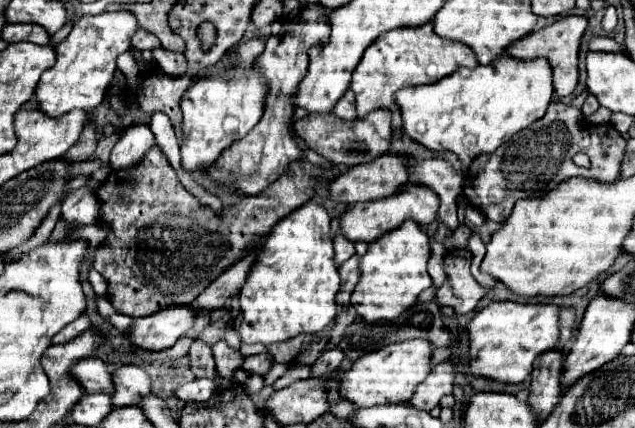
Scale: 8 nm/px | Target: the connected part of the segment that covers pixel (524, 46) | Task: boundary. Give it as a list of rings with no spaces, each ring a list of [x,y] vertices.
[[[566,16],[556,20],[550,26],[544,26],[536,32],[530,32],[526,38],[520,38],[506,50],[512,58],[518,60],[532,60],[532,58],[546,58],[552,68],[552,84],[554,84],[554,94],[558,98],[570,96],[578,84],[578,48],[580,48],[580,38],[588,26],[588,20],[582,16]]]

